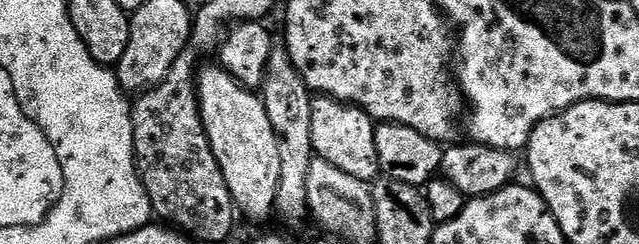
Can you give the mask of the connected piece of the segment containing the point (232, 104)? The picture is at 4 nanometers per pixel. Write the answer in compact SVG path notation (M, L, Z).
M217 65L202 66L196 80L197 103L201 106L201 120L211 149L215 153L215 161L219 161L223 181L227 181L227 189L231 193L236 210L240 214L242 211L249 219L265 219L269 214L272 216L277 205L277 186L279 185L279 145L275 129L271 129L271 117L267 117L267 109L261 104L260 94L236 83Z

